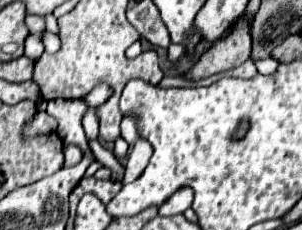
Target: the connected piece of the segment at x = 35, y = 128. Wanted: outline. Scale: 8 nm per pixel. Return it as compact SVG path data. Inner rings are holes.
M37 111L23 127L23 135L25 137L37 137L37 135L49 135L57 129L57 121L55 117L47 115L45 111Z

